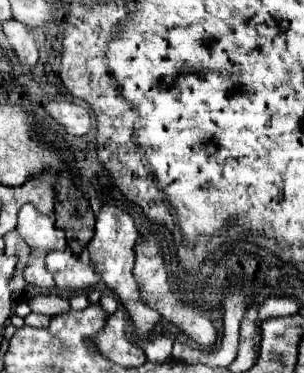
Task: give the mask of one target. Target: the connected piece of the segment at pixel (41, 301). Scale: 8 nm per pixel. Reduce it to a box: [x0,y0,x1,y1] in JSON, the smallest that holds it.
[27,296,71,318]

